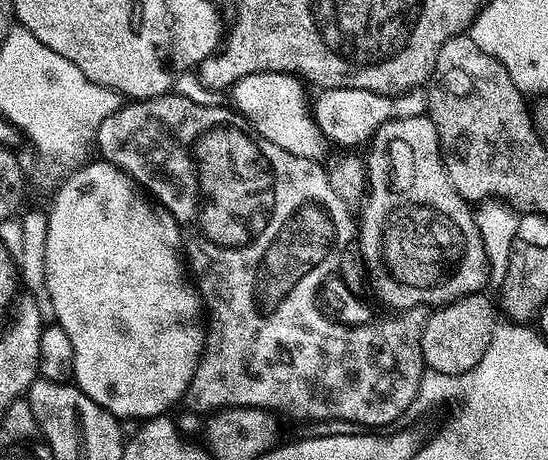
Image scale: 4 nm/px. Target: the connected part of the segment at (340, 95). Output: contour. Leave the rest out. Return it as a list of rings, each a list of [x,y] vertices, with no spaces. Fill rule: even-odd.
[[[333,87],[322,89],[313,102],[313,115],[324,137],[343,146],[368,143],[386,121],[426,115],[428,108],[427,88],[411,88],[397,96],[379,95],[360,87]]]

